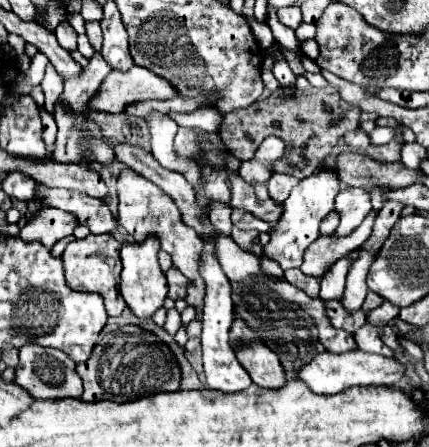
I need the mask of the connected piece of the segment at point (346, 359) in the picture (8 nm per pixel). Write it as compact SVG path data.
M354 350L350 354L322 352L322 354L316 354L312 362L294 370L294 376L302 380L316 394L338 394L352 386L392 386L394 382L402 378L402 374L404 374L404 366L398 360L386 358L380 354L360 352L360 350Z

